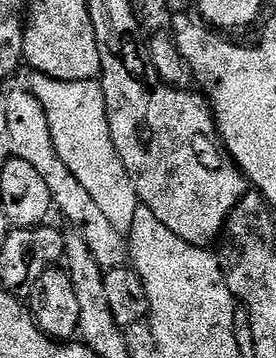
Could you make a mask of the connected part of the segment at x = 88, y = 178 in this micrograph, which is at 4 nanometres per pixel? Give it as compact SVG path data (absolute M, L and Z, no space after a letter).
M32 71L30 75L26 87L43 107L49 134L61 162L65 162L73 178L77 178L77 182L85 186L89 198L97 202L101 214L105 214L105 218L109 218L109 222L113 224L113 230L130 233L131 219L141 205L133 182L113 146L102 83L98 79L65 82L42 76L36 71Z

